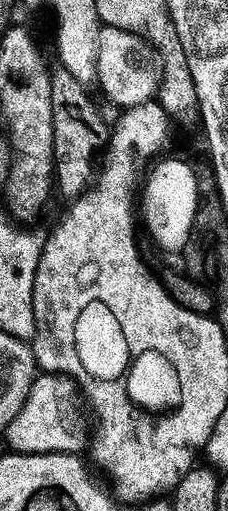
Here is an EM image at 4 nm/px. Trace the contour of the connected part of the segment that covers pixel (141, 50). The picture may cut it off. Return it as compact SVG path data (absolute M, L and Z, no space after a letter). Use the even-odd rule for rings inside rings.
M101 26L97 47L97 75L98 85L104 89L104 95L112 103L117 103L120 109L142 107L149 102L148 99L157 94L160 89L160 60L151 45L139 35L123 31L117 27Z

